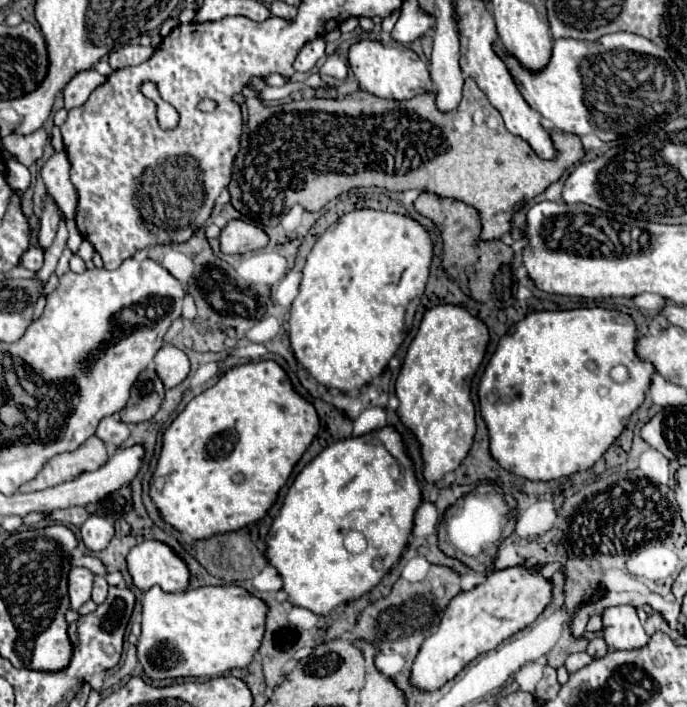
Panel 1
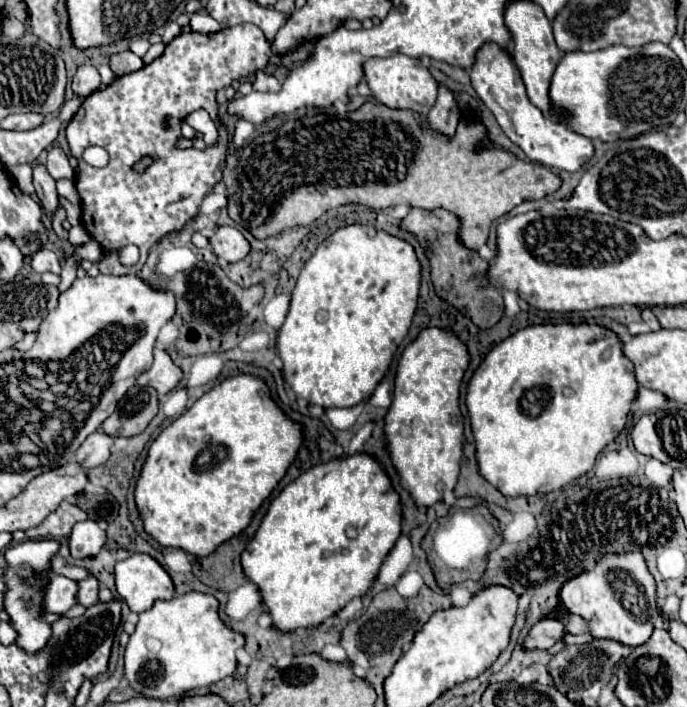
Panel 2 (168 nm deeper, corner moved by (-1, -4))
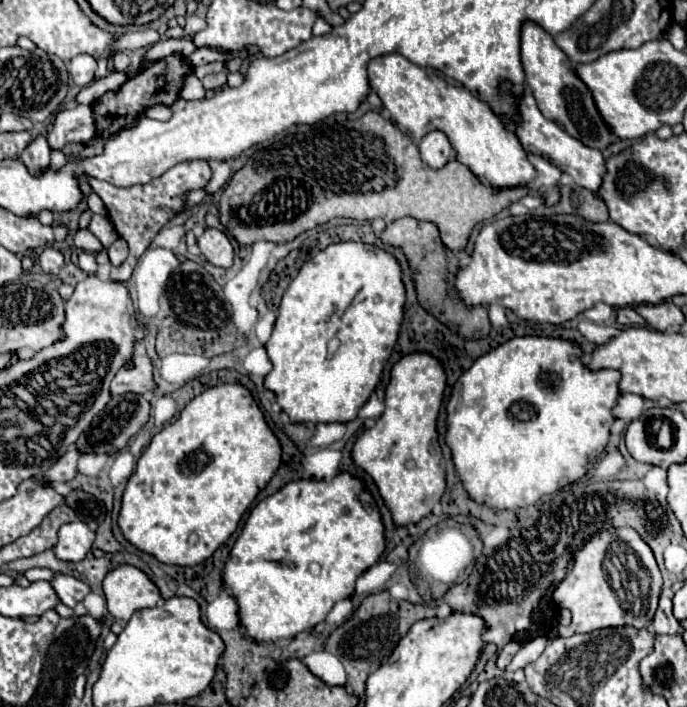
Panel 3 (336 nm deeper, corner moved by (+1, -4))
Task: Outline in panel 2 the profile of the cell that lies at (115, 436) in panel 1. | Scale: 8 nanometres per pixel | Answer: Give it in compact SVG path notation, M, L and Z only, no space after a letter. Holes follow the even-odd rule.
M96 431L92 435L88 435L88 439L80 445L80 449L74 453L74 461L80 463L84 469L94 469L96 465L106 463L106 459L110 457L110 445L112 445L112 437L104 435L104 431Z

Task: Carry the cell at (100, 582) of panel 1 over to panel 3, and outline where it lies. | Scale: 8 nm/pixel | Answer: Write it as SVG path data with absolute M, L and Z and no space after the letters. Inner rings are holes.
M56 575L52 579L52 585L60 601L68 607L76 607L76 603L80 603L90 593L90 587L72 575Z

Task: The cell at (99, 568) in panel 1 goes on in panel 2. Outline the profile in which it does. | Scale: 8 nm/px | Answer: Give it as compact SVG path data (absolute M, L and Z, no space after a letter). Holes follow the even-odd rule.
M68 565L62 567L62 569L58 569L56 573L68 577L68 579L74 579L74 581L80 581L80 579L86 579L88 577L88 571L86 569L82 569L82 567L68 567Z

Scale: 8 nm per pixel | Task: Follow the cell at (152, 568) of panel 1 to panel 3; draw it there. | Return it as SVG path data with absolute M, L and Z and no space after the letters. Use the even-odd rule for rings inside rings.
M120 565L106 575L104 595L108 611L122 621L128 621L138 609L156 607L160 601L160 589L154 581L132 565Z

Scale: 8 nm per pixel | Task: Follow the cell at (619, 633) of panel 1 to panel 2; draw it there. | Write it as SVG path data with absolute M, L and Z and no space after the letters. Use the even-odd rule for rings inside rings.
M626 551L626 553L610 553L604 555L604 559L592 569L576 575L564 587L560 589L560 603L570 611L588 621L588 633L592 637L604 637L604 639L616 639L628 647L638 647L640 643L646 643L652 635L652 621L658 617L660 609L656 605L656 583L650 573L650 583L646 559L640 551ZM624 559L630 561L630 569L626 571ZM636 559L640 559L640 567L636 565ZM618 561L618 565L616 565ZM620 573L622 575L622 587L620 587ZM630 575L630 577L628 577Z

